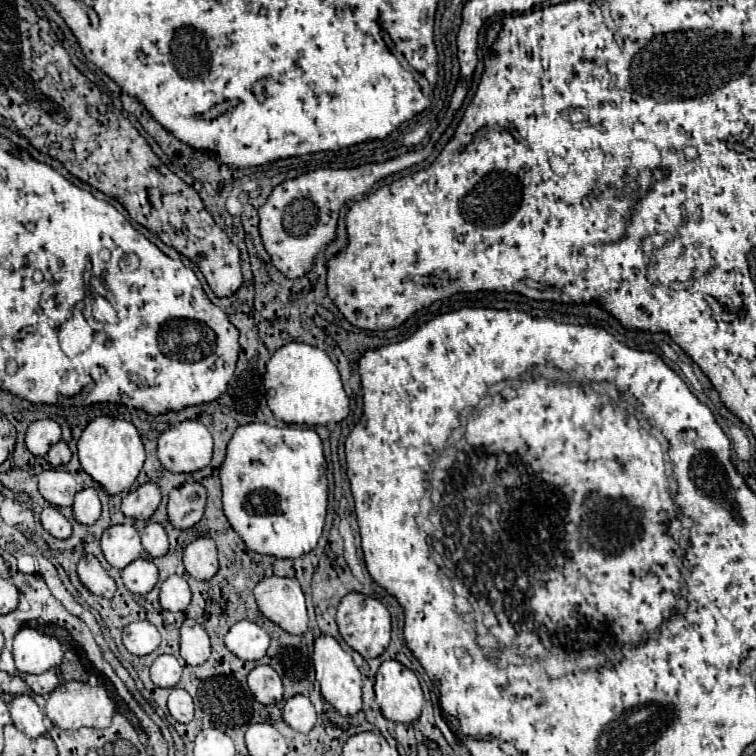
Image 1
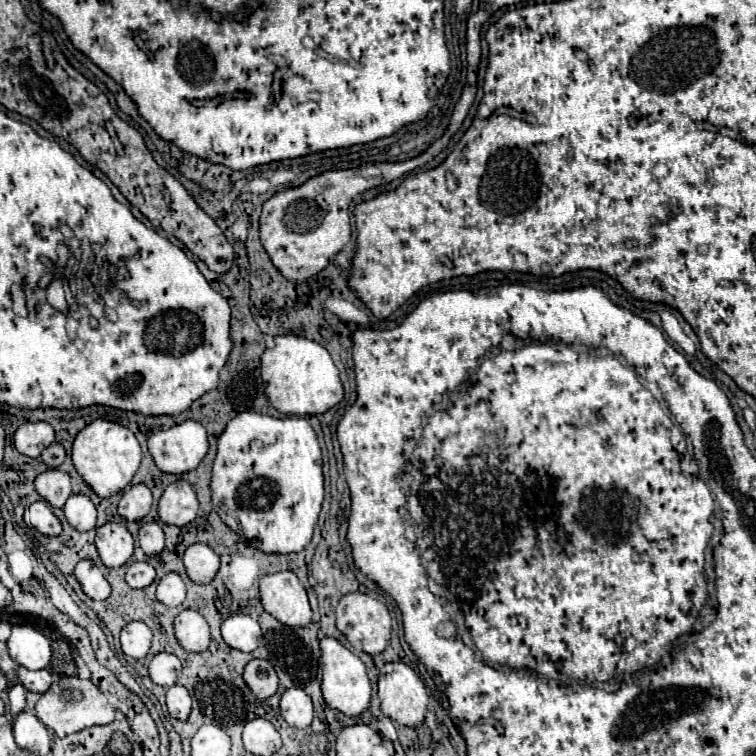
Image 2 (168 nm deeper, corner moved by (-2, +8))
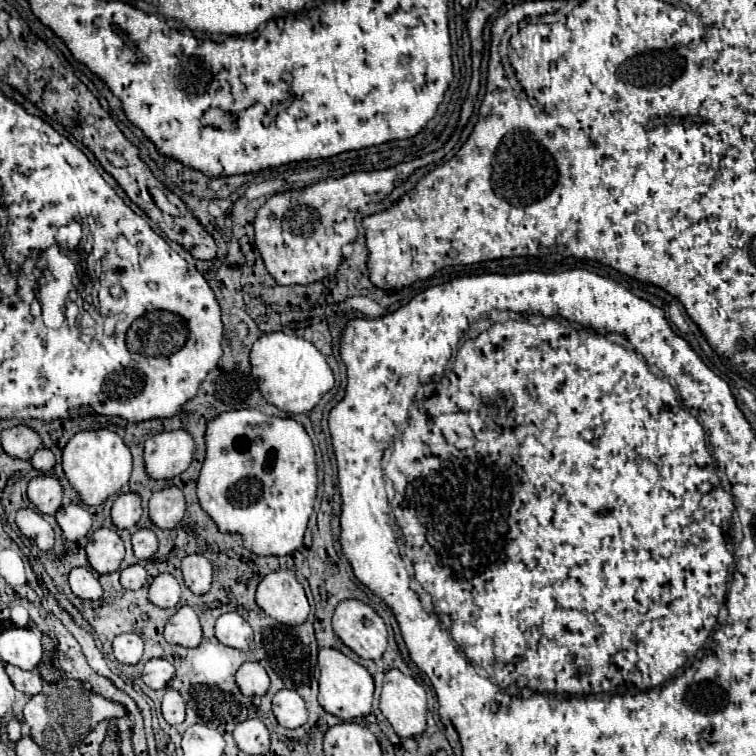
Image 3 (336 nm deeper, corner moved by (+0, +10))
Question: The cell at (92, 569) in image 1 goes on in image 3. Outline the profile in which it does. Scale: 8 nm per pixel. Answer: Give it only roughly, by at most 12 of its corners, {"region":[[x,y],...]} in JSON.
{"region":[[72,569],[68,583],[80,599],[102,597],[98,579],[88,569]]}

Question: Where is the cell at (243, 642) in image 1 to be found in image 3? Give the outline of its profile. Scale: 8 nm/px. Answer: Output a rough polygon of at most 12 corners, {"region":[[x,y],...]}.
{"region":[[238,613],[216,621],[216,637],[226,647],[248,649],[252,627]]}

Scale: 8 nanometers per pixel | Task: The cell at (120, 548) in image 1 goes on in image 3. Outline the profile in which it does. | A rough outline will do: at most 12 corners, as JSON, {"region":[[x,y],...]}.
{"region":[[98,529],[86,545],[88,563],[100,575],[124,559],[114,529]]}

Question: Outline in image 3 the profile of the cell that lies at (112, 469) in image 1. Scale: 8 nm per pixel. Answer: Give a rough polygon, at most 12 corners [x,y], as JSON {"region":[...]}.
{"region":[[110,429],[62,451],[70,487],[102,505],[130,479],[132,455]]}

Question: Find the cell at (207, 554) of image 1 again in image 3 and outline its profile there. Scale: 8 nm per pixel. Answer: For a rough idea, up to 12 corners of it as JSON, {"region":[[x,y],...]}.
{"region":[[202,555],[182,561],[184,583],[204,595],[212,583],[212,565]]}

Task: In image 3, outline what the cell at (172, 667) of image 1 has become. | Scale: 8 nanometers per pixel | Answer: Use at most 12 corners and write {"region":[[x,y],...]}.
{"region":[[150,659],[142,681],[150,689],[164,689],[174,677],[166,659]]}

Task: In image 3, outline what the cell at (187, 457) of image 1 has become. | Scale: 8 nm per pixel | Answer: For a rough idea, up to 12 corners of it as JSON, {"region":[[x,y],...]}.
{"region":[[186,431],[146,439],[146,473],[172,479],[188,469],[194,439]]}

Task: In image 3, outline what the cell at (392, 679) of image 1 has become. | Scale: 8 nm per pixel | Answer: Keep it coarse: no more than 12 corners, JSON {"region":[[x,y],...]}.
{"region":[[390,669],[380,711],[398,737],[426,729],[426,693]]}

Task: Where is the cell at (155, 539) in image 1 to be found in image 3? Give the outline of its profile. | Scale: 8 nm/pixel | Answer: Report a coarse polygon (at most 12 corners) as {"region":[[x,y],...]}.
{"region":[[152,529],[132,535],[132,551],[138,559],[150,559],[158,549]]}

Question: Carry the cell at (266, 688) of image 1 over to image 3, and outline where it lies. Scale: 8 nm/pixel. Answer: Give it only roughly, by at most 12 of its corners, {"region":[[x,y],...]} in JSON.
{"region":[[244,663],[236,683],[248,697],[264,695],[270,679],[262,665]]}

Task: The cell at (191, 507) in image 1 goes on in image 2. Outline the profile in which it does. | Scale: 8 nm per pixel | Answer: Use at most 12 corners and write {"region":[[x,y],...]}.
{"region":[[180,479],[166,487],[158,515],[184,527],[196,519],[194,487]]}

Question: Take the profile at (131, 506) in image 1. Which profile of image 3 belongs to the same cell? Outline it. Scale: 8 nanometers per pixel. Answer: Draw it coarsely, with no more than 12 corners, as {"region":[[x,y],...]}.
{"region":[[118,495],[112,505],[112,523],[130,529],[142,515],[140,497]]}

